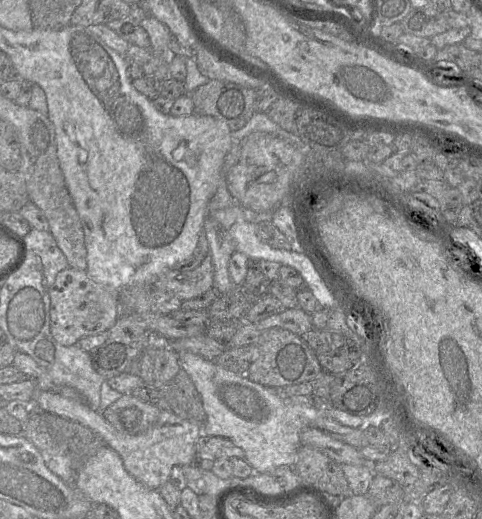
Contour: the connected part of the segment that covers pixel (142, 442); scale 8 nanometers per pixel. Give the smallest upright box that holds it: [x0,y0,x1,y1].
[27,388,203,490]

